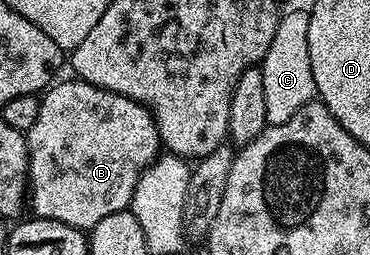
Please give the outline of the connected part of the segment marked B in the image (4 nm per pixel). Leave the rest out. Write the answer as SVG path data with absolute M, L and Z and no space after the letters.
M76 77L70 78L70 80L70 83L54 82L40 96L39 117L35 117L35 125L31 125L31 129L27 133L29 145L27 203L31 211L33 207L32 214L38 219L50 219L51 221L59 221L63 225L92 229L95 225L99 225L99 221L103 221L103 217L111 217L111 213L119 213L132 204L135 185L139 185L139 177L153 164L153 160L162 154L163 144L161 142L161 134L157 128L157 122L153 120L152 111L144 107L142 103L135 101L131 97L123 97L119 93L113 93L102 87L85 83Z

